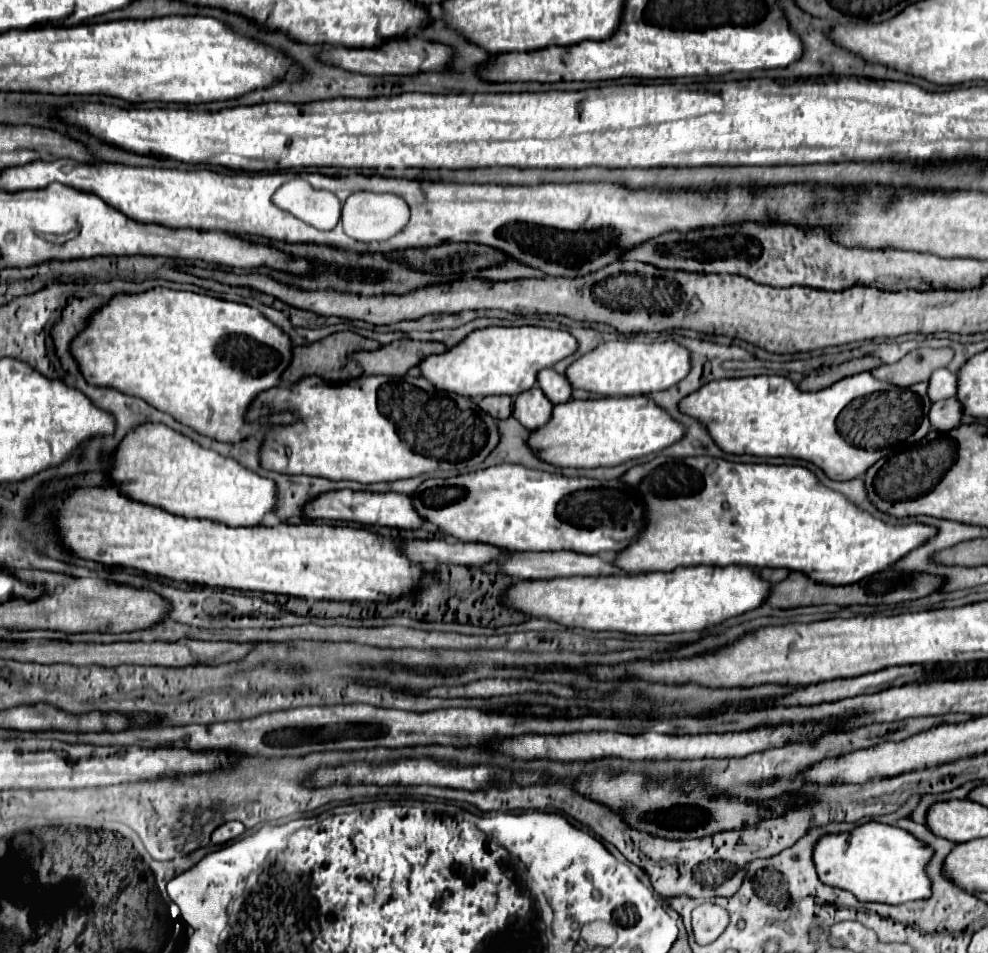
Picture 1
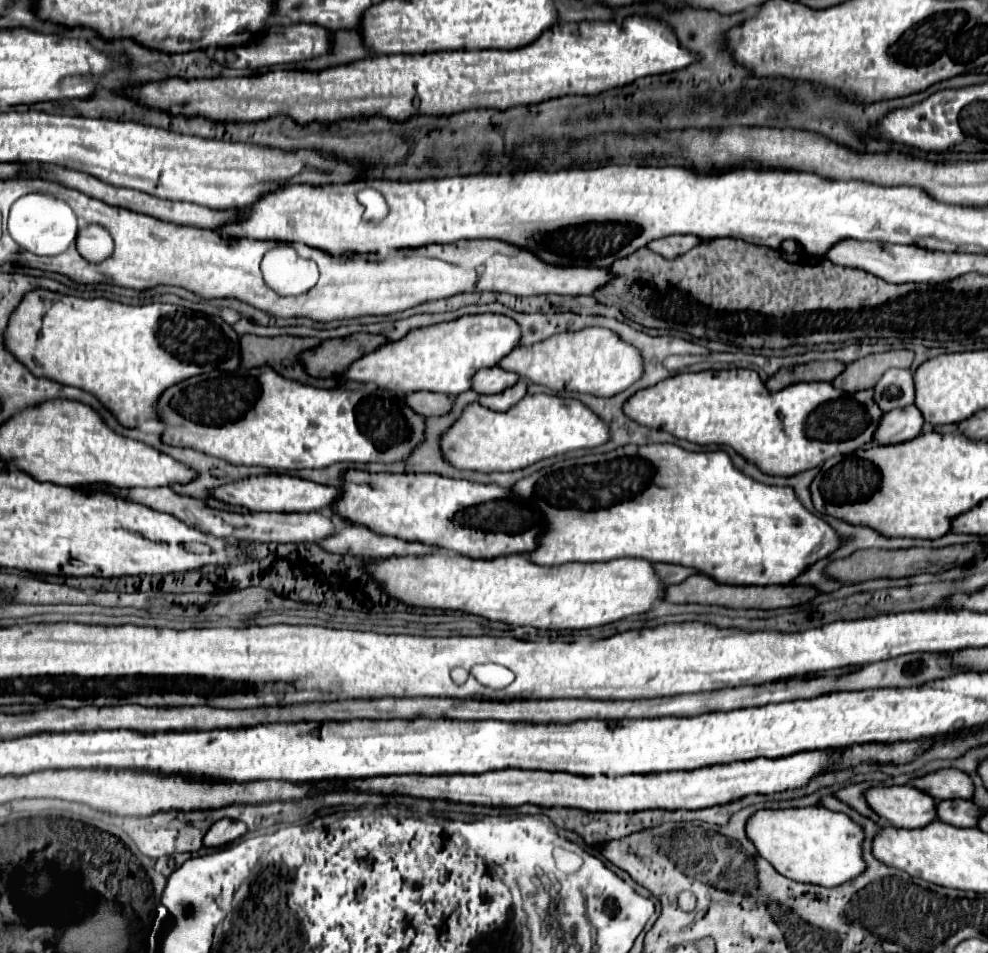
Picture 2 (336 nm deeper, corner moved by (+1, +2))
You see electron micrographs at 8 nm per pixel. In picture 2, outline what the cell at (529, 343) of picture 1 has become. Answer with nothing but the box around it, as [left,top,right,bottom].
[345,313,521,395]

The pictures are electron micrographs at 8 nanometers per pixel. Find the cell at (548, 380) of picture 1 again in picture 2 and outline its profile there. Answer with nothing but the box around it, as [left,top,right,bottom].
[471,367,519,395]

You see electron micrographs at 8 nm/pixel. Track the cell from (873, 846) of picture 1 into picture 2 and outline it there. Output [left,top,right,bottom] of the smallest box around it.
[745,807,865,887]

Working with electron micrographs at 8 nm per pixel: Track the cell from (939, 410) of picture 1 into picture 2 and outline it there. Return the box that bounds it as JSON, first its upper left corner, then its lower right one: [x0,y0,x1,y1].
[873,405,923,445]

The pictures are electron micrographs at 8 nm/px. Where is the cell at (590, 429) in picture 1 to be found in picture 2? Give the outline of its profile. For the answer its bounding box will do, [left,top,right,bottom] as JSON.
[439,395,609,473]

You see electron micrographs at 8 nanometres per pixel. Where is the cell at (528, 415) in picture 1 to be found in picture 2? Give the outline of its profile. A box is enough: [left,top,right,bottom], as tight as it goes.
[479,379,527,411]

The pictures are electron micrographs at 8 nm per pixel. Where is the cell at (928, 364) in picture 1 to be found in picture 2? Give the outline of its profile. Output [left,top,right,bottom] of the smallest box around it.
[831,351,913,393]

